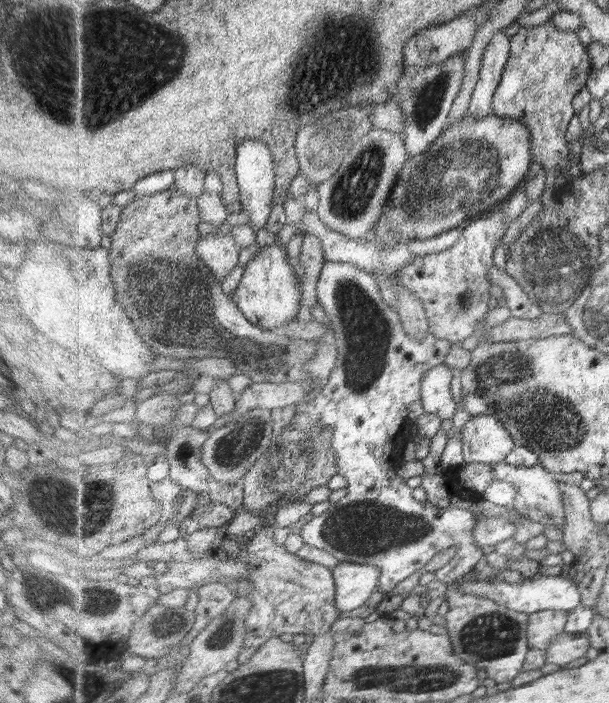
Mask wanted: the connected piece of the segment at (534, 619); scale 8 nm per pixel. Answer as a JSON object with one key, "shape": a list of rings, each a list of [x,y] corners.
{"shape":[[[545,610],[531,614],[528,627],[528,642],[531,649],[546,651],[554,639],[566,631],[568,612]]]}

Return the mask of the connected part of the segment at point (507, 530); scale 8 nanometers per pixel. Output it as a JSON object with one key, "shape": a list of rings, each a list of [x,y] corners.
{"shape":[[[482,517],[477,521],[473,533],[474,542],[484,549],[494,549],[496,545],[507,539],[513,538],[516,524],[512,518],[501,517]]]}

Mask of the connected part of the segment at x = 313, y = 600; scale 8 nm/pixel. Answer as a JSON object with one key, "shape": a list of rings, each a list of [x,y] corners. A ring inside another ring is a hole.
{"shape":[[[264,522],[254,532],[249,534],[243,541],[243,547],[247,551],[247,557],[244,561],[247,564],[247,577],[243,579],[251,584],[250,592],[245,598],[251,600],[253,609],[245,621],[247,626],[247,635],[245,635],[245,645],[238,658],[239,664],[245,664],[250,658],[256,655],[256,652],[270,639],[279,637],[281,634],[311,635],[313,638],[317,635],[330,633],[333,622],[337,622],[341,616],[341,611],[335,606],[335,597],[337,597],[337,586],[333,575],[333,569],[325,567],[321,562],[309,562],[301,559],[299,554],[289,554],[285,546],[277,545],[273,541],[273,532],[278,524]]]}

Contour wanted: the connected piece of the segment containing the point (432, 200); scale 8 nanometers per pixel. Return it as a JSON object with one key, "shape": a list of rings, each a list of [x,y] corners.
{"shape":[[[495,114],[483,119],[469,115],[446,126],[443,134],[425,153],[409,157],[404,164],[372,239],[376,242],[377,237],[383,238],[387,233],[395,233],[405,241],[427,240],[443,232],[463,228],[466,223],[479,219],[496,209],[502,201],[507,201],[519,188],[519,184],[529,178],[531,161],[534,161],[534,155],[531,154],[530,130],[519,120]]]}

